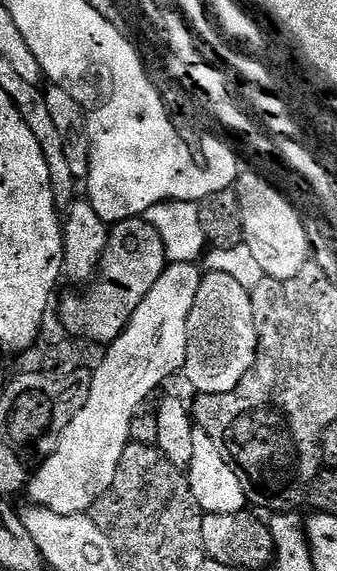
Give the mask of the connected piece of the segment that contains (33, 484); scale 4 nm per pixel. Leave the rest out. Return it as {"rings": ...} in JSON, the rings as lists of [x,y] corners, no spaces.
{"rings":[[[172,262],[164,269],[164,272],[158,278],[158,282],[154,282],[154,290],[150,290],[150,294],[146,294],[146,298],[142,298],[142,306],[138,306],[138,310],[134,310],[134,318],[130,318],[130,322],[126,326],[126,330],[110,345],[107,345],[104,361],[92,372],[92,385],[90,386],[90,394],[86,398],[86,402],[82,406],[82,410],[78,410],[78,414],[74,414],[72,421],[66,426],[66,430],[62,430],[56,436],[56,447],[47,453],[48,456],[40,464],[40,469],[31,473],[30,479],[26,485],[26,496],[29,496],[33,505],[52,510],[54,514],[70,514],[78,516],[89,511],[89,508],[98,502],[98,498],[102,498],[102,494],[106,494],[112,483],[115,482],[115,474],[118,472],[119,462],[122,459],[123,451],[126,450],[128,444],[133,439],[132,435],[132,419],[136,416],[136,411],[144,404],[144,399],[159,386],[163,380],[168,380],[172,375],[179,373],[186,362],[186,350],[188,349],[188,339],[186,338],[186,322],[190,318],[190,306],[194,306],[194,297],[198,294],[198,286],[202,275],[201,269],[195,268],[192,262]]]}

